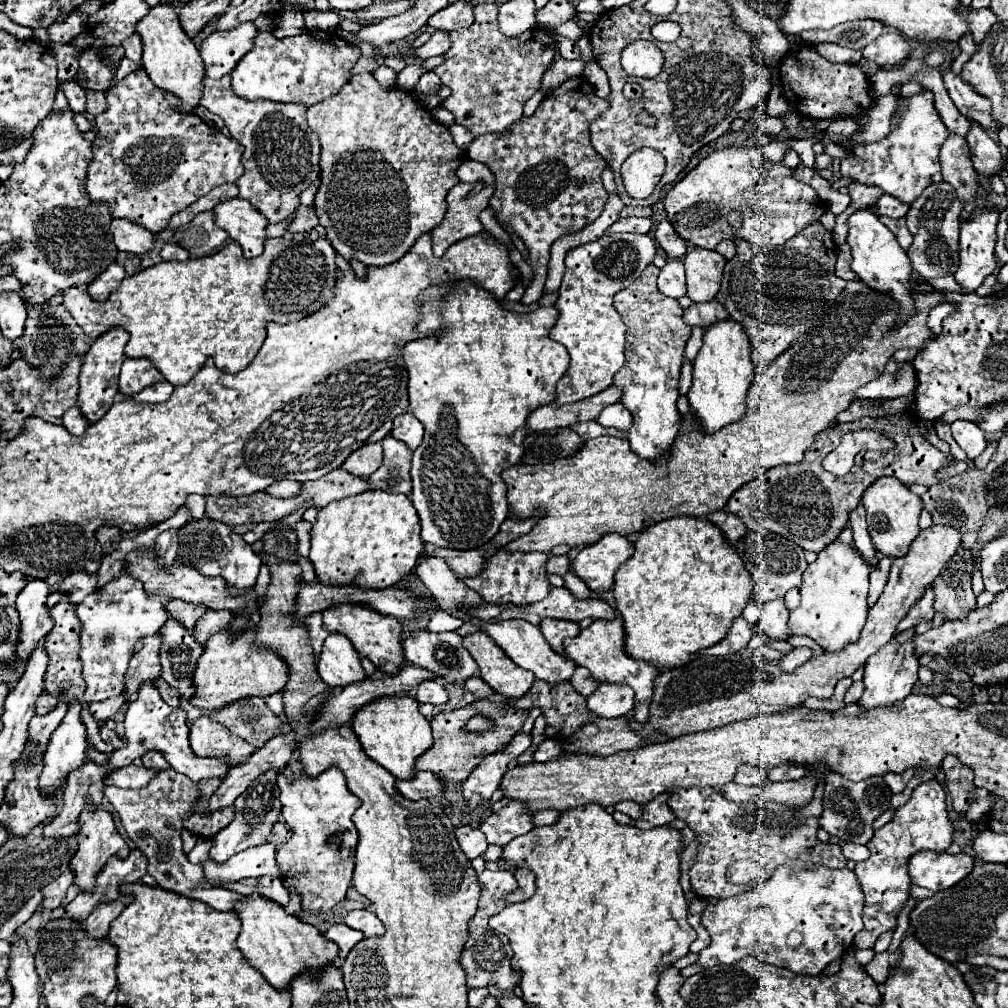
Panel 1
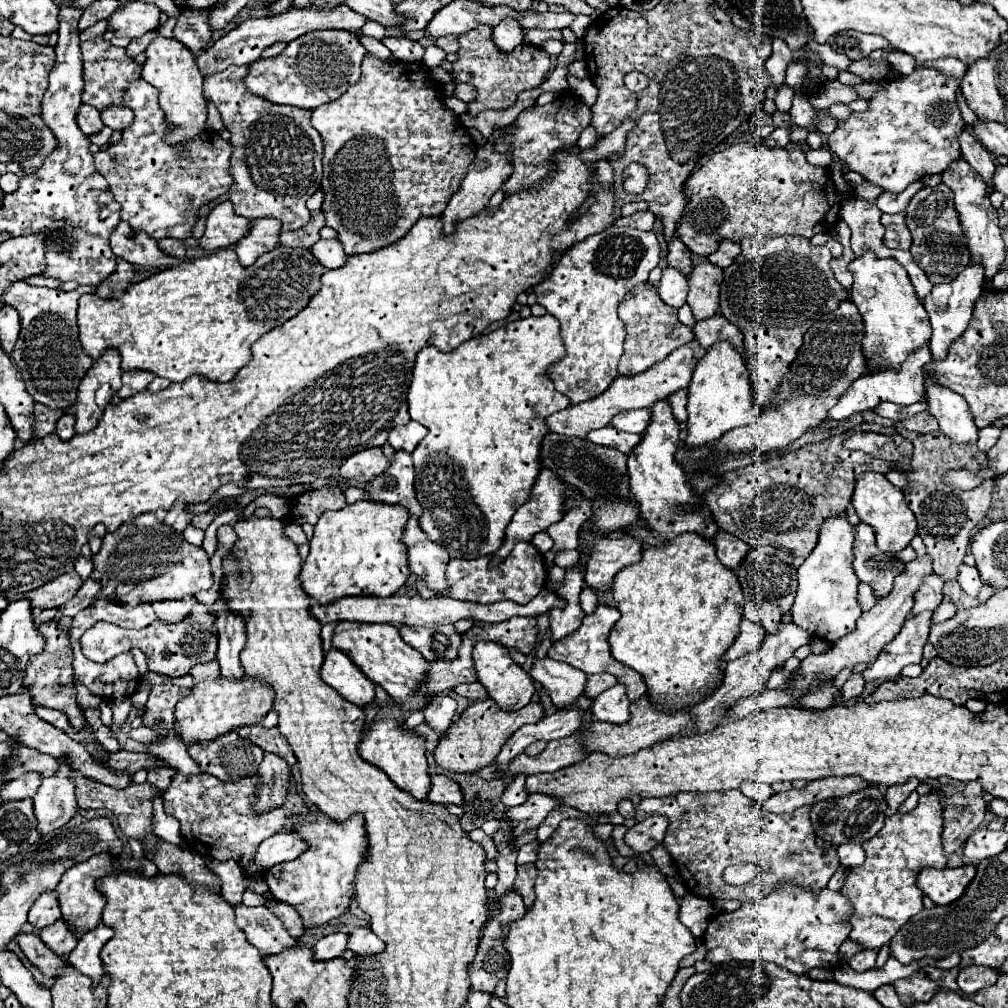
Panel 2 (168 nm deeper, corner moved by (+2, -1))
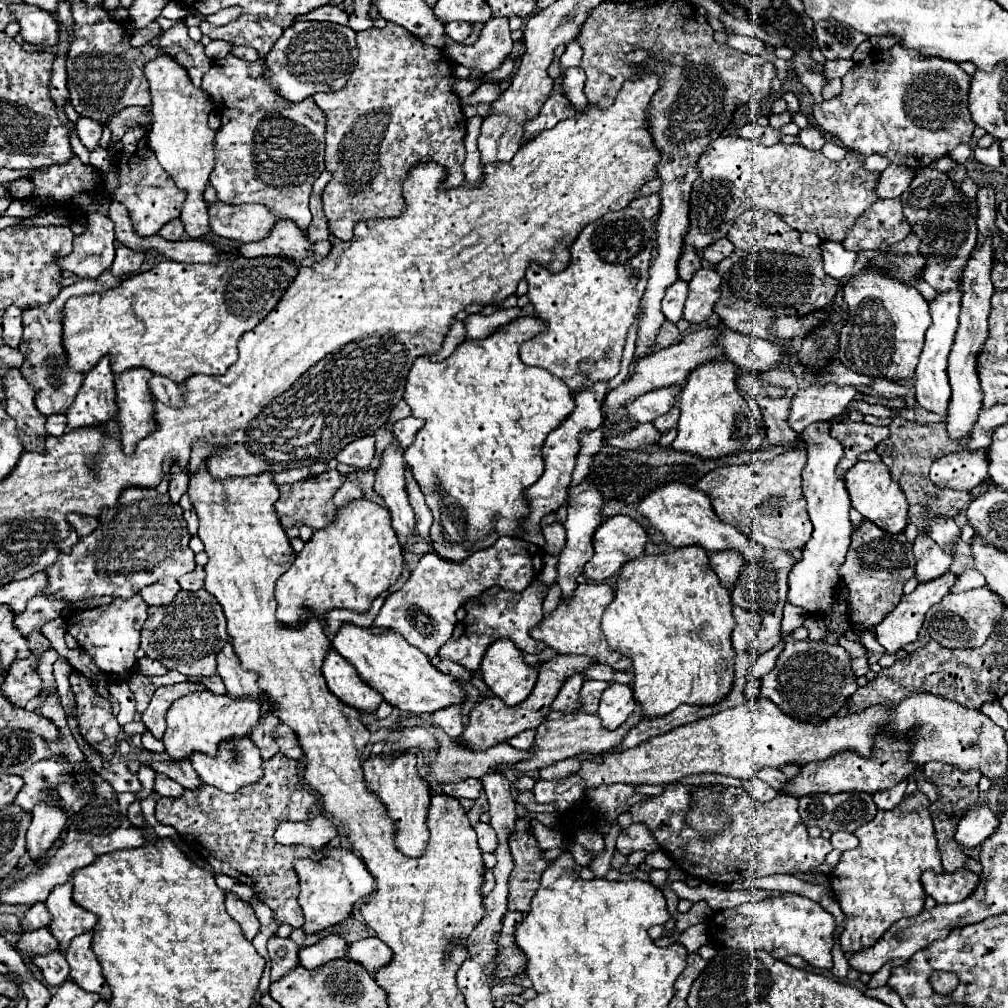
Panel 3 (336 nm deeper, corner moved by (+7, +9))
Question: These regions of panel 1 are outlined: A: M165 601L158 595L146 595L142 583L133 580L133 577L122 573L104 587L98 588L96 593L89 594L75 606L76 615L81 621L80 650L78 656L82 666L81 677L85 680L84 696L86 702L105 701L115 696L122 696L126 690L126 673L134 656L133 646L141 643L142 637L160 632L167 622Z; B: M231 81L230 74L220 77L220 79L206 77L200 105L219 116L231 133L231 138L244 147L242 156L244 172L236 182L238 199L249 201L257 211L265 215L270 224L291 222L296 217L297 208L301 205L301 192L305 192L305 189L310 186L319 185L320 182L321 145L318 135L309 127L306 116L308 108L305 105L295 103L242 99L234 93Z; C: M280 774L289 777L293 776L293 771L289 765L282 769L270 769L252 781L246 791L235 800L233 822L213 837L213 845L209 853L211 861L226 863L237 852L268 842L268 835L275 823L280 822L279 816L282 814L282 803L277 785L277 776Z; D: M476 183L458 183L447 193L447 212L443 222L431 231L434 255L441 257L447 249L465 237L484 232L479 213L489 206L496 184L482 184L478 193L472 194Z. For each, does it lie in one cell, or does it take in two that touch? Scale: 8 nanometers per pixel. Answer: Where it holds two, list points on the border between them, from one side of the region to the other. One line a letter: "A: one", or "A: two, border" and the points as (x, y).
A: one
B: one
C: one
D: one

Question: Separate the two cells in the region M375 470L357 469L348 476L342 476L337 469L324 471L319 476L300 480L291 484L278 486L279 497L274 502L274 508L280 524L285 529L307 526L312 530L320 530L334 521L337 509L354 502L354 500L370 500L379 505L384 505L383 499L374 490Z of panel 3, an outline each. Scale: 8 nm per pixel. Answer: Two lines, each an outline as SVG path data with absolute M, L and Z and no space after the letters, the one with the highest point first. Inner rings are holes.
M357 469L351 473L343 481L342 486L334 495L334 505L337 509L354 502L354 500L370 500L379 505L384 505L383 499L376 494L374 490L375 470L372 469Z
M337 469L327 470L319 476L278 486L279 497L274 502L274 508L280 524L285 529L294 526L307 526L314 531L326 528L326 525L330 525L331 521L334 521L337 512L337 507L333 502L334 495L342 486L343 481L346 481L346 477L346 475L342 476Z

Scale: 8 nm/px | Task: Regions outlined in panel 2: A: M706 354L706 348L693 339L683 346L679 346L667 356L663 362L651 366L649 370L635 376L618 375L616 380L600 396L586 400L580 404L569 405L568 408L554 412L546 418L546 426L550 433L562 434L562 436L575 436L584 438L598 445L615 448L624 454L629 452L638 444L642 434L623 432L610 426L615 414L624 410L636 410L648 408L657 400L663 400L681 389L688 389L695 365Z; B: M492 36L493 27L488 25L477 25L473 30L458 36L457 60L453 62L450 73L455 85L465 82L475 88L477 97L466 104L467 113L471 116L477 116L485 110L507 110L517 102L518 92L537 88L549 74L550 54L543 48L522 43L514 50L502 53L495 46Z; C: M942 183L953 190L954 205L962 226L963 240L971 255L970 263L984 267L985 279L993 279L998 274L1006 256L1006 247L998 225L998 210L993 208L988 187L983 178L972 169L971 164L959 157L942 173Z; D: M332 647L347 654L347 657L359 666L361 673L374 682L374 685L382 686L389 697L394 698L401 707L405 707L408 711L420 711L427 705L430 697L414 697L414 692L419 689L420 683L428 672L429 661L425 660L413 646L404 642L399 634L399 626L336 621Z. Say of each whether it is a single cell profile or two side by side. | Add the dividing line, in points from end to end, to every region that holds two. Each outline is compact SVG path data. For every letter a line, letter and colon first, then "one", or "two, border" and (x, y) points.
A: two, border (609, 426), (604, 425), (591, 429), (585, 435), (586, 438)
B: one
C: one
D: one

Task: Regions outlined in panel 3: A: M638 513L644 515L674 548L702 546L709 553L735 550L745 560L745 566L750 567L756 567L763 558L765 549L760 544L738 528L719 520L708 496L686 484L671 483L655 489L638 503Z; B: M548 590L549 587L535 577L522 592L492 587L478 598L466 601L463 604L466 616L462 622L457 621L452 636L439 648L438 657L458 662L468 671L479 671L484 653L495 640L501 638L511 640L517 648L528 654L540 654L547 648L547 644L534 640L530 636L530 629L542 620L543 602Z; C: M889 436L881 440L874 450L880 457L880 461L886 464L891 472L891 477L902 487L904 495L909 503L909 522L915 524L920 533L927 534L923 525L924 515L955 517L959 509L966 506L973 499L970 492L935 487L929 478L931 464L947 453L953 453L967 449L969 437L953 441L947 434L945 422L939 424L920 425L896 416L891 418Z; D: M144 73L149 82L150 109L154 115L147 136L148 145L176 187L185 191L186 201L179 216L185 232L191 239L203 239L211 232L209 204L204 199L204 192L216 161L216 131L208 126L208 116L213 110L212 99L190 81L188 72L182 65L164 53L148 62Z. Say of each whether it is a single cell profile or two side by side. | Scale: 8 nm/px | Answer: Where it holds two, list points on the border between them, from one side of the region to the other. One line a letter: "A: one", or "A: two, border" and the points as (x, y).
A: one
B: one
C: one
D: one

